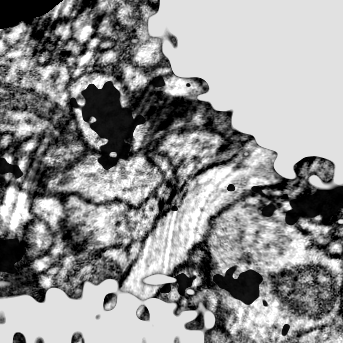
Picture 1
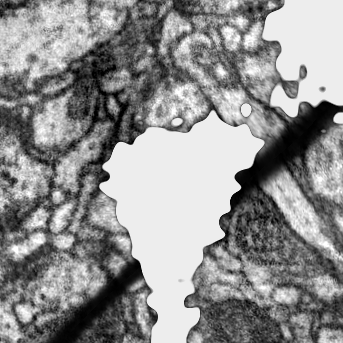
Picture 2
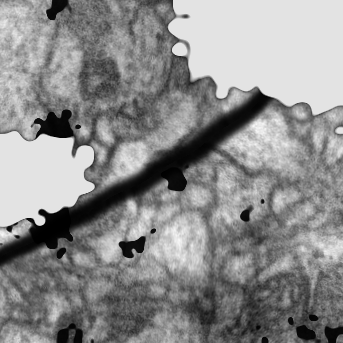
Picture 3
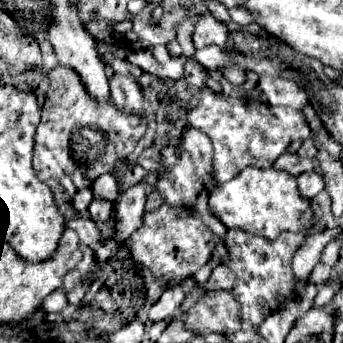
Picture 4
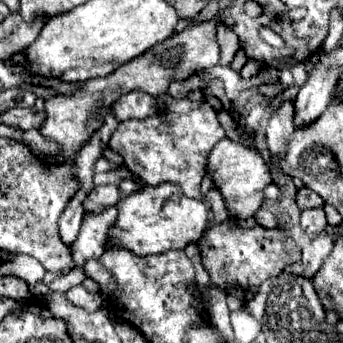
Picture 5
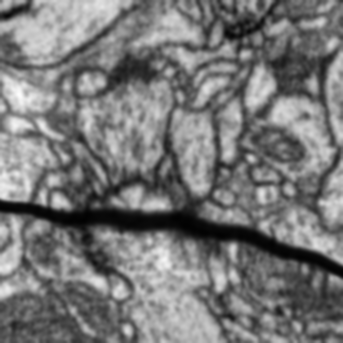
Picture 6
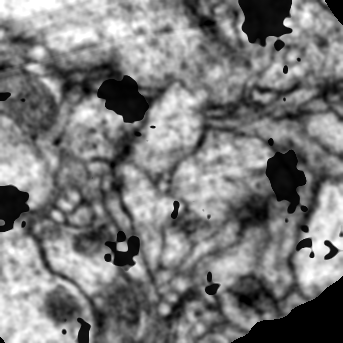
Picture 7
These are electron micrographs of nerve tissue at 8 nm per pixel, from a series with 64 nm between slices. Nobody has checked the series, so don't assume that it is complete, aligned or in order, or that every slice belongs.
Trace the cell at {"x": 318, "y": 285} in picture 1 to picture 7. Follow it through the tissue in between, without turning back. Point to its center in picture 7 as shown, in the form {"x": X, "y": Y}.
{"x": 85, "y": 257}

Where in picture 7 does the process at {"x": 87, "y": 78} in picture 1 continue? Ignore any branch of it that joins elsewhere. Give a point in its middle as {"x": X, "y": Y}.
{"x": 174, "y": 126}

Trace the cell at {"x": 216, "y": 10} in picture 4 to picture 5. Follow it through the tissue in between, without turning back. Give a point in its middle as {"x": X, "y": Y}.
{"x": 209, "y": 11}

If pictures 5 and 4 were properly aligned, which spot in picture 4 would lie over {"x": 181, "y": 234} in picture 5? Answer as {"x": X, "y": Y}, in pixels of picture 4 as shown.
{"x": 230, "y": 214}

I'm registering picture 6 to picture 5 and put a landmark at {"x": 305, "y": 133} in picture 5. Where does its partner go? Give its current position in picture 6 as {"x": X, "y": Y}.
{"x": 259, "y": 107}

